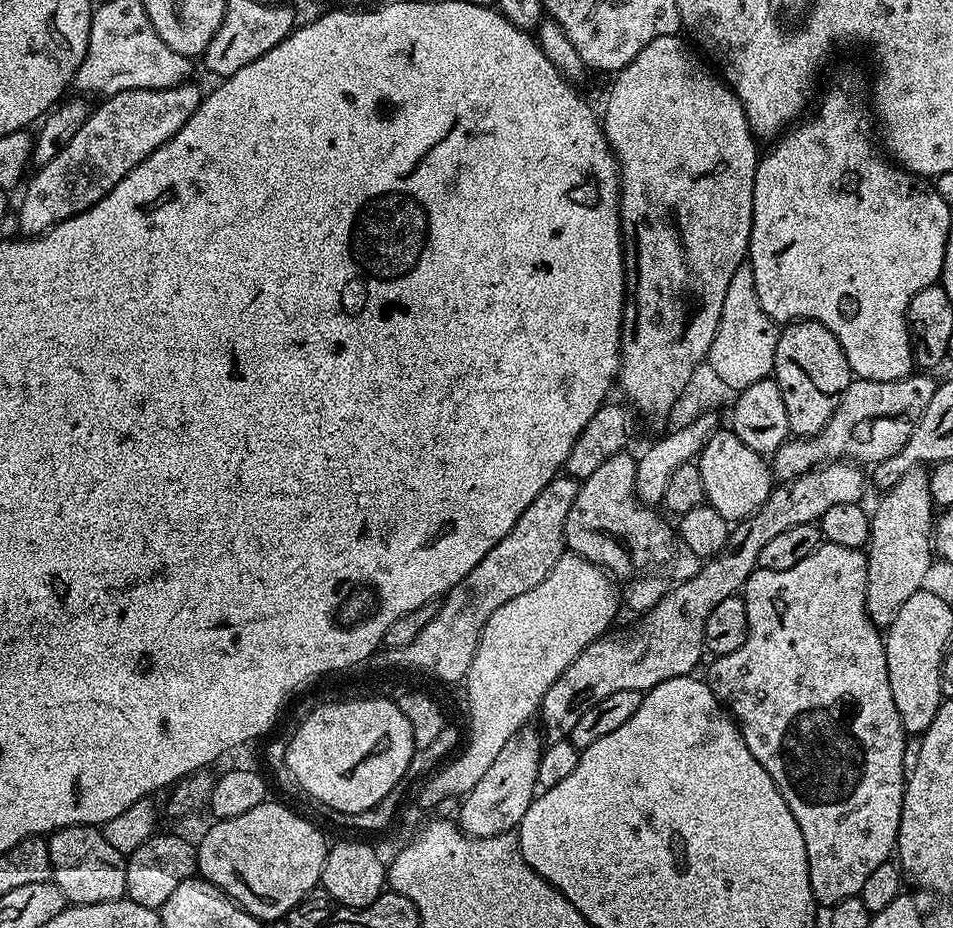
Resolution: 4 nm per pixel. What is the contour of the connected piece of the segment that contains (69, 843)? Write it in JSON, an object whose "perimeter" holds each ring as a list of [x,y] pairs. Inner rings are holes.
{"perimeter":[[[86,824],[66,826],[51,833],[47,841],[52,880],[58,890],[62,890],[69,905],[96,905],[98,902],[119,900],[126,894],[127,859],[109,844],[99,827]]]}

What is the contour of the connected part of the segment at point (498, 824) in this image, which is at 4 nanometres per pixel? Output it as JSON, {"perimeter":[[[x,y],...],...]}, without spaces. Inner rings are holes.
{"perimeter":[[[526,726],[502,746],[498,758],[486,774],[482,774],[482,782],[474,786],[467,796],[460,800],[458,823],[469,836],[497,836],[503,832],[512,832],[526,814],[526,810],[538,795],[538,762],[542,751],[542,736],[535,727]]]}

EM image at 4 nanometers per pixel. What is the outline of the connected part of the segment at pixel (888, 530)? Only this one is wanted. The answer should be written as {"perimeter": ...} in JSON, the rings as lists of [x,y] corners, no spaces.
{"perimeter":[[[923,467],[912,468],[879,499],[880,505],[876,512],[874,508],[871,517],[872,529],[866,545],[866,608],[872,623],[884,630],[890,622],[894,622],[894,614],[902,610],[902,602],[925,587],[924,579],[934,561],[934,505],[928,472]]]}

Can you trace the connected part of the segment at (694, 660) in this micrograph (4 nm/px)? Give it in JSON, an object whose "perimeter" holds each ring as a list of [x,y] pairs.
{"perimeter":[[[829,461],[818,468],[812,468],[796,480],[775,487],[759,511],[750,518],[739,521],[729,531],[726,546],[719,554],[705,559],[698,572],[689,580],[679,581],[675,585],[677,588],[669,587],[657,605],[637,619],[640,621],[633,628],[628,628],[625,632],[613,631],[611,634],[605,634],[584,647],[582,654],[578,654],[578,658],[574,658],[574,662],[570,662],[570,666],[566,666],[566,670],[558,674],[554,686],[550,686],[550,690],[546,690],[542,698],[538,721],[540,720],[539,727],[542,729],[543,739],[548,744],[569,739],[574,726],[578,723],[578,718],[582,718],[582,714],[586,714],[590,706],[598,706],[602,698],[607,698],[610,694],[618,694],[618,690],[638,690],[643,694],[670,678],[693,675],[697,671],[695,668],[700,664],[700,655],[705,655],[706,652],[704,631],[706,618],[710,618],[710,610],[714,610],[714,606],[718,606],[722,598],[730,598],[743,589],[750,574],[757,569],[758,554],[762,554],[762,550],[775,536],[792,529],[793,526],[817,523],[822,514],[833,506],[847,502],[859,503],[864,498],[862,497],[864,484],[866,488],[866,476],[861,472],[863,471],[853,463]]]}

